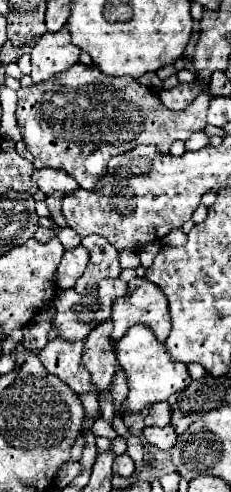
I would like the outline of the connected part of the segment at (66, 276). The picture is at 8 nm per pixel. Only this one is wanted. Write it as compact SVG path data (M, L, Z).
M77 246L73 250L67 250L61 264L59 264L59 270L55 274L55 282L59 288L73 288L77 278L85 272L85 266L87 266L87 250L83 246Z

